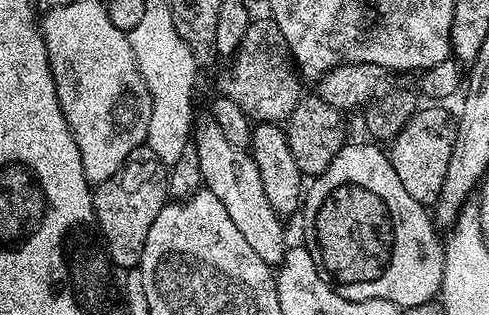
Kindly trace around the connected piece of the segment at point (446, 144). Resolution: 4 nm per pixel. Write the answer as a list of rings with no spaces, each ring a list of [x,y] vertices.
[[[423,106],[418,109],[388,147],[390,164],[392,169],[396,169],[396,177],[400,177],[400,185],[404,185],[404,190],[423,205],[433,204],[438,197],[440,185],[444,183],[444,173],[448,173],[456,130],[455,120],[442,108],[444,106],[432,106],[436,107]]]

